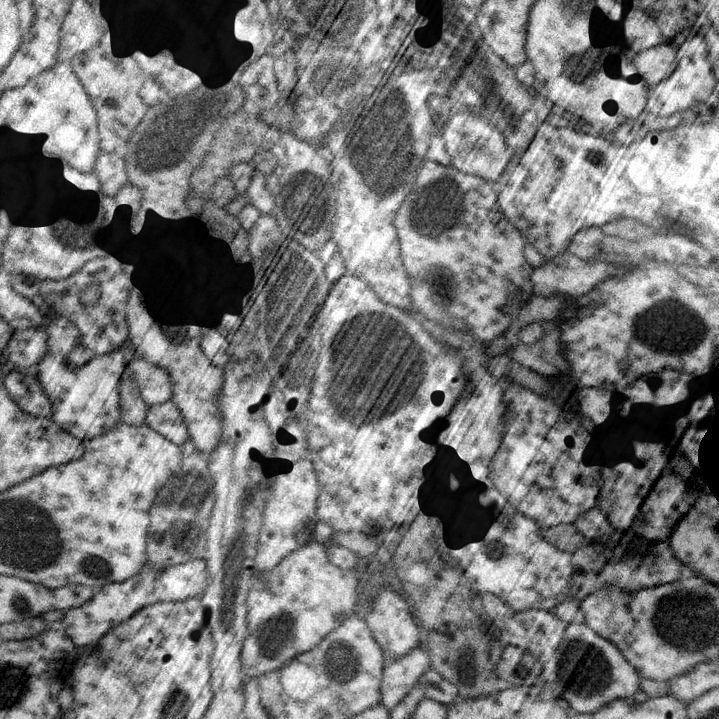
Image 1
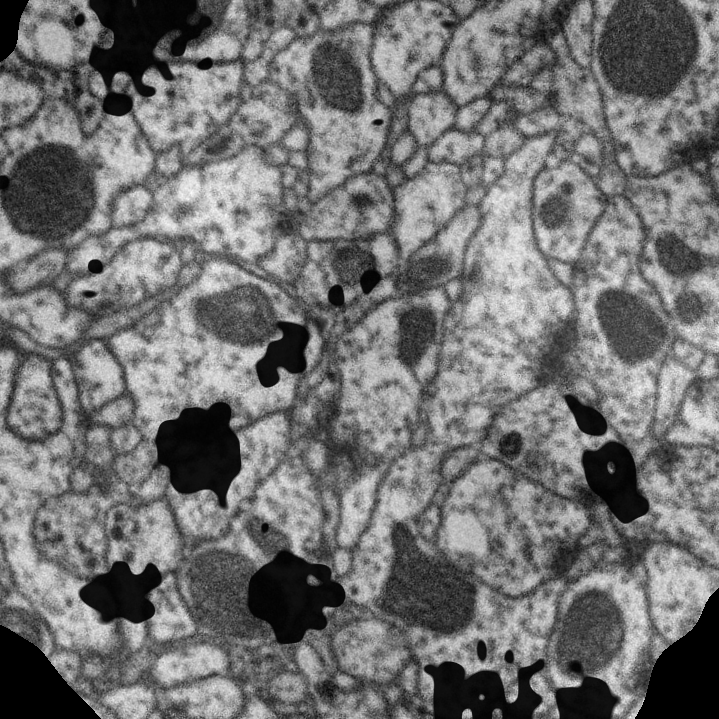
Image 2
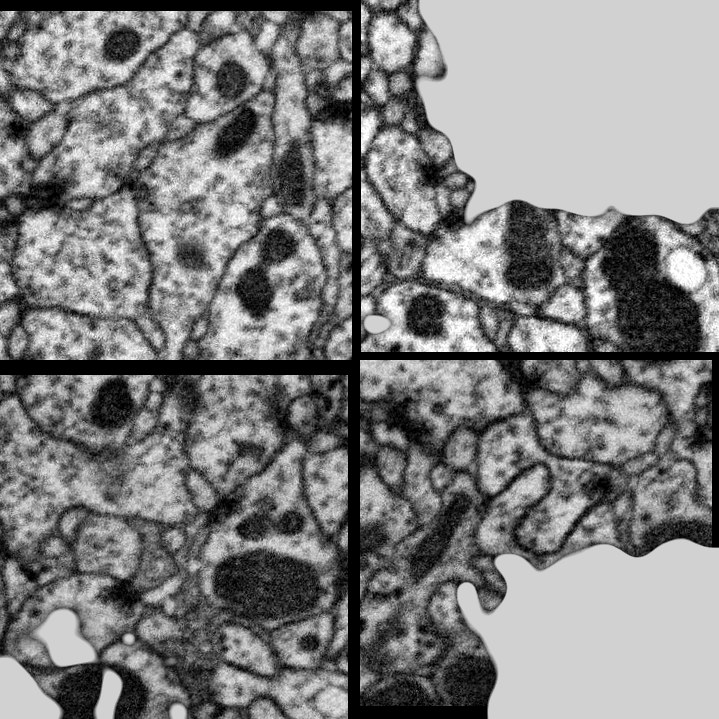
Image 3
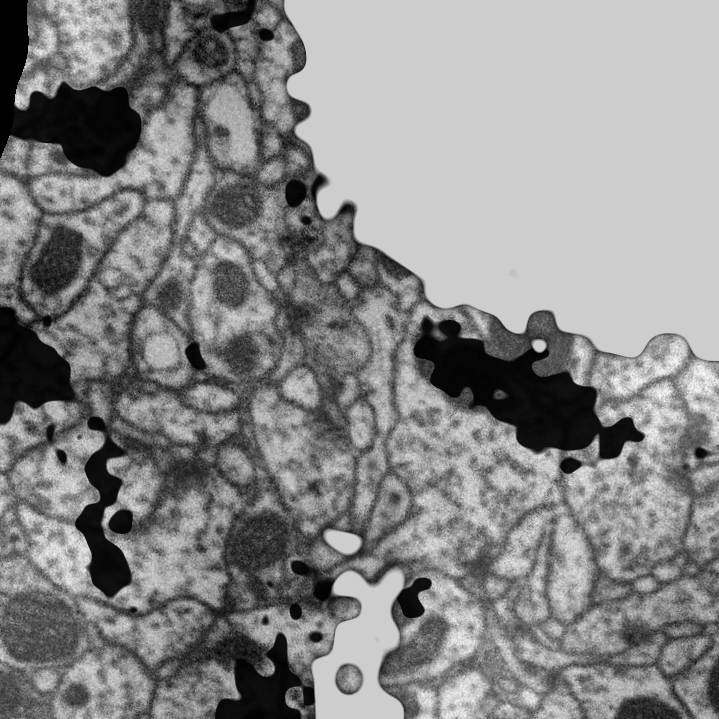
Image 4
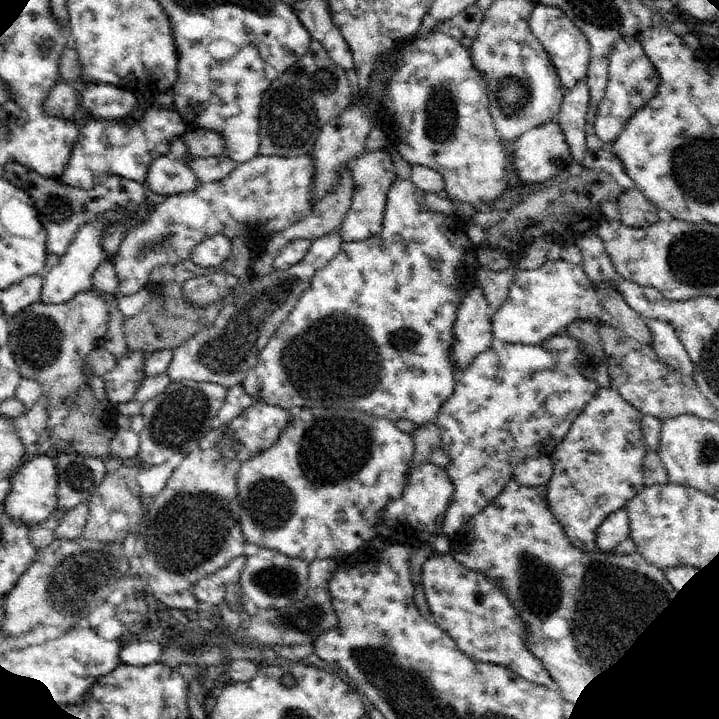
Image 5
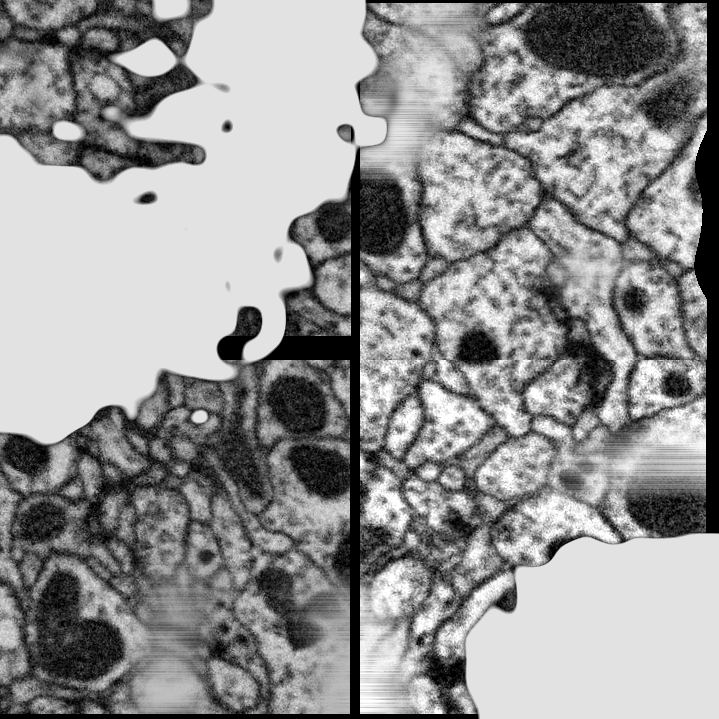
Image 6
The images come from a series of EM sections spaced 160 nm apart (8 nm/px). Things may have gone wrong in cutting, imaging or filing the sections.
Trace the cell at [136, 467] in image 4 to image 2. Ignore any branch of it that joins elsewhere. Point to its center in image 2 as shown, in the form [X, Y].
[43, 315]

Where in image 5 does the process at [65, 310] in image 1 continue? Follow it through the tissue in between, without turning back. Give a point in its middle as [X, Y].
[64, 209]

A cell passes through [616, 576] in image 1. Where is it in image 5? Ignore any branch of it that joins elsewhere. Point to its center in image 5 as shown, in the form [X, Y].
[666, 342]

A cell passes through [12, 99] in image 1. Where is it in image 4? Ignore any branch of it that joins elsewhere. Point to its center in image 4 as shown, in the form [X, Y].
[158, 165]

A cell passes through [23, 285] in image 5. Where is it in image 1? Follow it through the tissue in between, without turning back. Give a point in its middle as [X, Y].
[111, 168]

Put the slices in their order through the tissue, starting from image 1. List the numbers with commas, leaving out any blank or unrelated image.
1, 5, 4, 6, 3, 2

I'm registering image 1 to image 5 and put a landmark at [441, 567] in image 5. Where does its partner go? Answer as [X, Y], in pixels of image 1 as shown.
[597, 273]

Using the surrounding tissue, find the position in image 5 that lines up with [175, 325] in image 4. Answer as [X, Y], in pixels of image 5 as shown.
[83, 193]

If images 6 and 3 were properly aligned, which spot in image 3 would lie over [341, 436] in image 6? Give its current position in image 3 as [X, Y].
[194, 119]

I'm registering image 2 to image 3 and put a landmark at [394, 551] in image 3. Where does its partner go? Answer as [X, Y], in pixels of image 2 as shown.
[135, 517]

